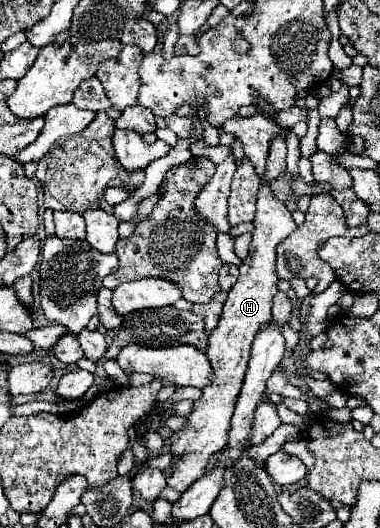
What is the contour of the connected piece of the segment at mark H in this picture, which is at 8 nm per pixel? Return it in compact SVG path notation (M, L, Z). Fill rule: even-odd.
M276 138L270 146L270 156L266 164L266 174L262 176L262 188L258 192L258 210L254 218L254 232L252 232L252 246L248 258L240 266L238 282L232 286L228 300L224 302L220 320L214 328L214 332L208 336L208 348L206 356L212 366L212 382L202 390L200 400L194 402L194 410L186 416L186 428L172 432L170 436L170 454L174 460L174 472L168 478L168 486L160 492L158 498L164 498L168 502L178 502L182 492L196 482L208 464L208 458L216 452L220 452L226 446L228 430L230 430L230 418L234 412L234 404L238 398L238 392L242 388L242 380L246 374L246 366L250 360L250 348L254 342L254 336L260 328L268 324L272 318L272 298L278 292L276 282L276 246L288 238L296 230L296 222L292 220L292 214L280 202L274 192L270 190L268 182L272 182L284 168L286 168L286 142L282 138Z

